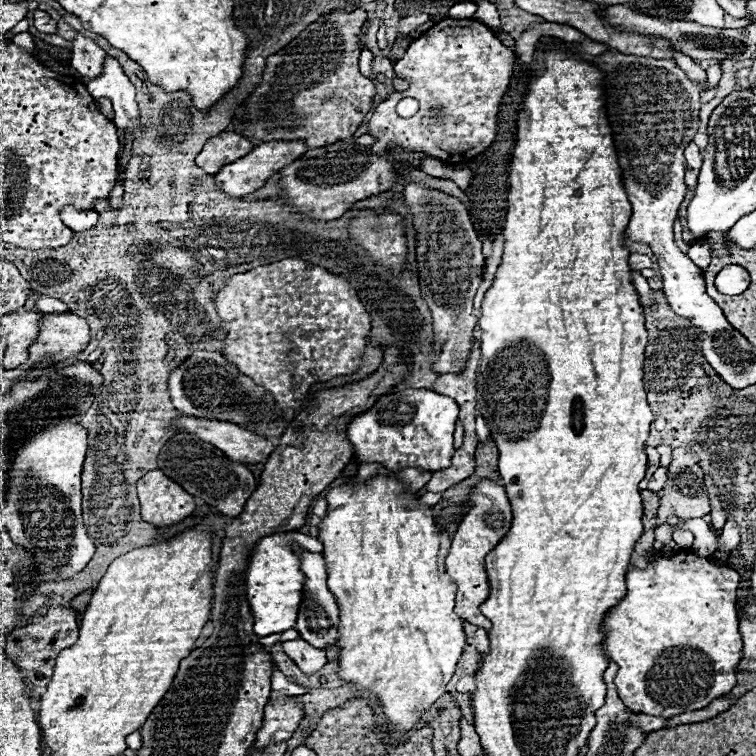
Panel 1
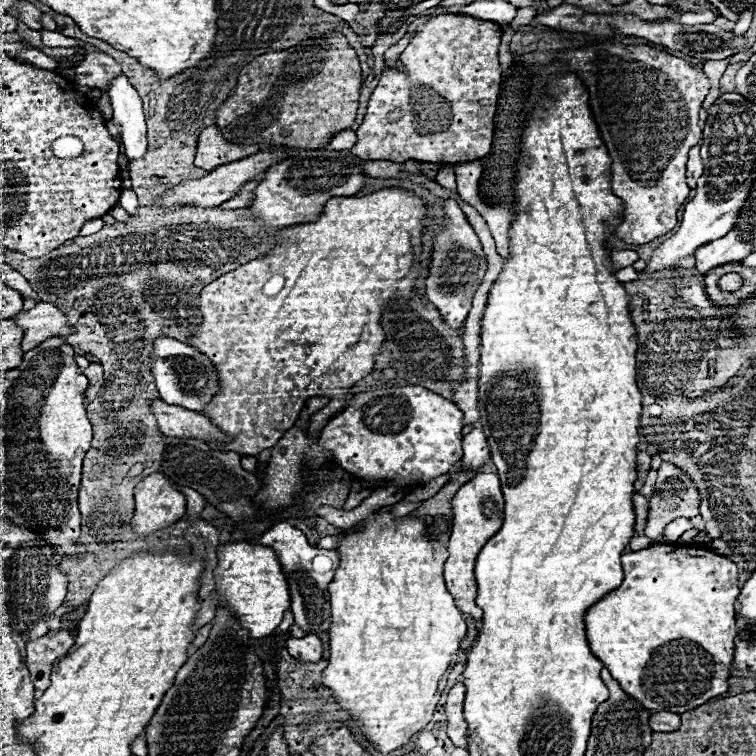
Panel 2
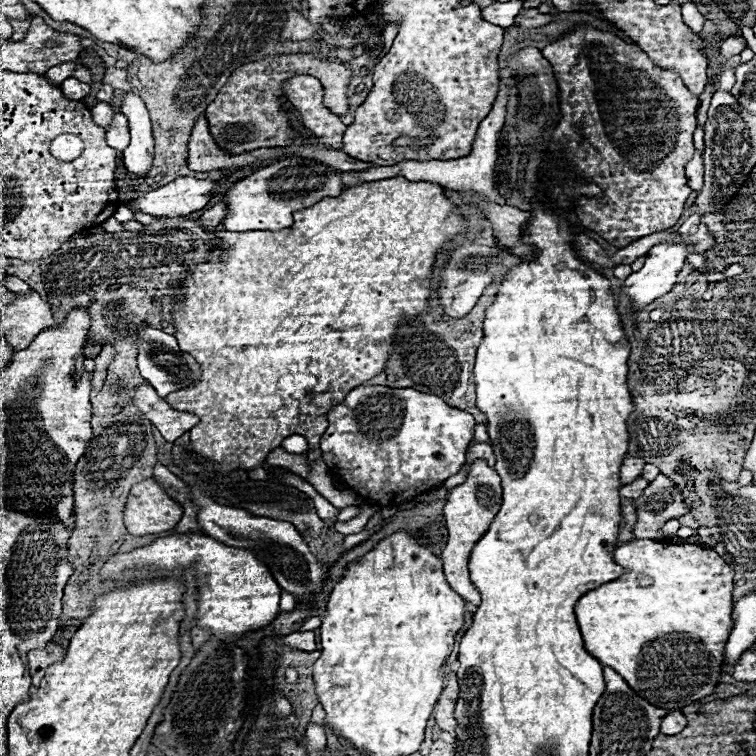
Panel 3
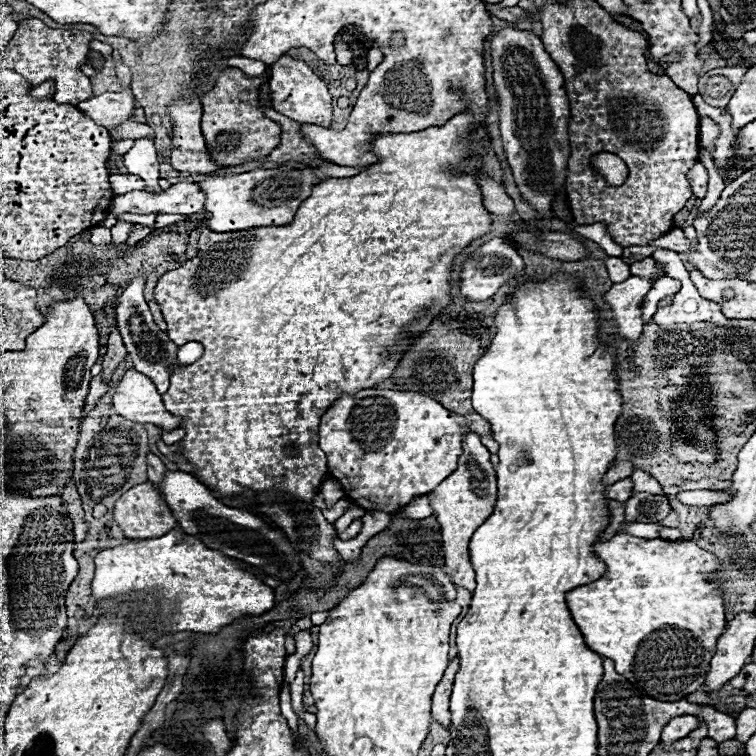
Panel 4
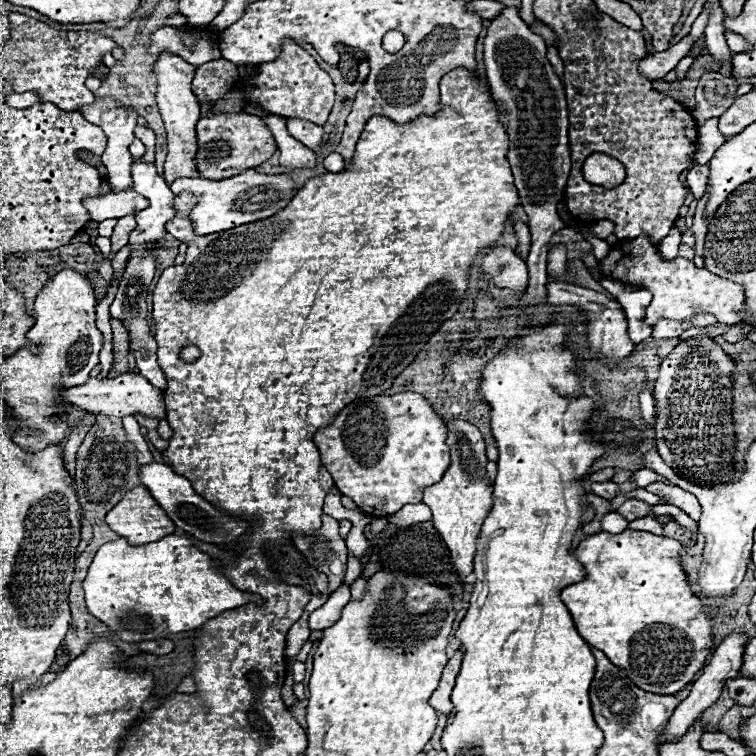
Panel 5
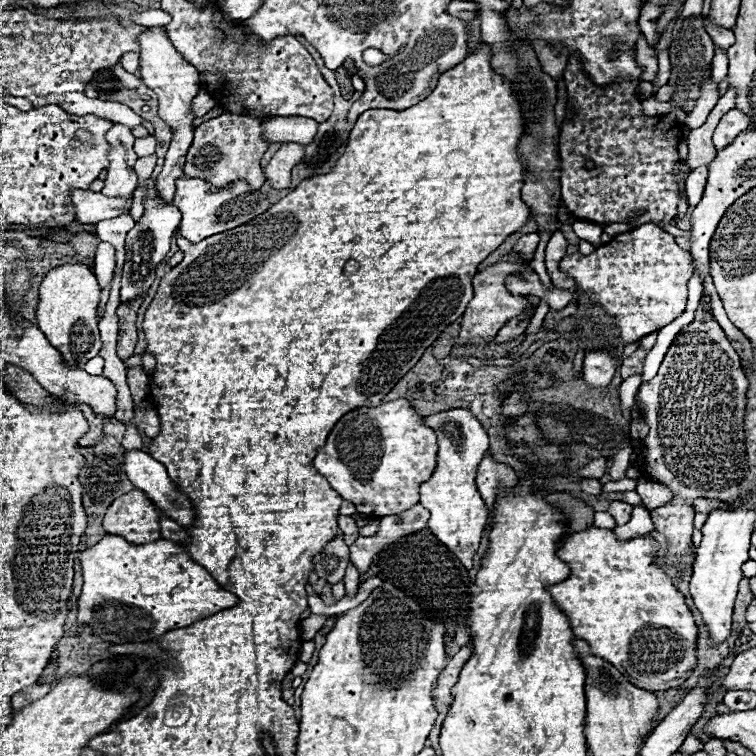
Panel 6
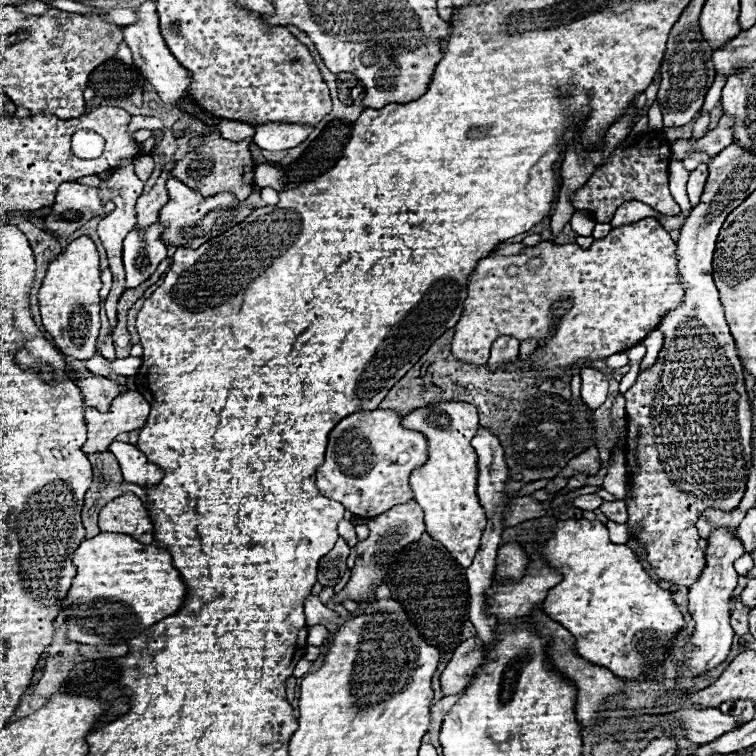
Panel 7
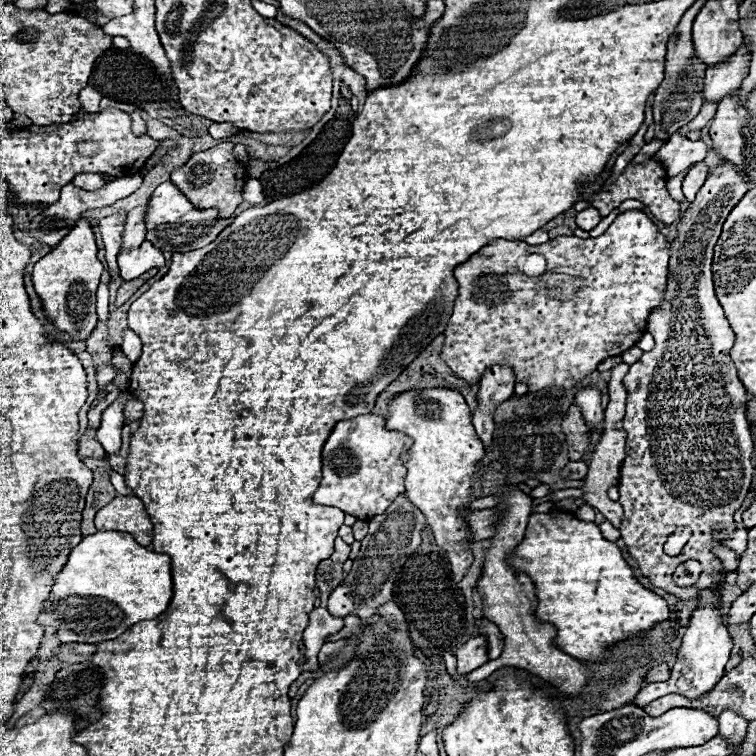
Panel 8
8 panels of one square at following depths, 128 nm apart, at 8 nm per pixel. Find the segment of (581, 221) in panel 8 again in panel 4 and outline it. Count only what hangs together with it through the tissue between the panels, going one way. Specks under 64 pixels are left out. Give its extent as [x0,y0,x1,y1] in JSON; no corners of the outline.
[606,256,630,282]

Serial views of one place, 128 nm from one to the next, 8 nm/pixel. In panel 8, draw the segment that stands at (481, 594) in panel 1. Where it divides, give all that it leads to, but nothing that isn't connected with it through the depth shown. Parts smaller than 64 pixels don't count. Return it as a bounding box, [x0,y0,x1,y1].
[386,390,484,580]

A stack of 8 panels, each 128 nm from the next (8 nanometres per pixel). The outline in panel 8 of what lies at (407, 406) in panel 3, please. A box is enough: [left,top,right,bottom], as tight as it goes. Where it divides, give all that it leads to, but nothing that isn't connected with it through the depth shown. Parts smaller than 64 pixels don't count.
[314,414,412,520]

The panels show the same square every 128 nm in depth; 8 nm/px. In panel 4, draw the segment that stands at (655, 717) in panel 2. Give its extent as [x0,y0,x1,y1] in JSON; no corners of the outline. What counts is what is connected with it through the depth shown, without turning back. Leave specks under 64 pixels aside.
[662,714,698,744]

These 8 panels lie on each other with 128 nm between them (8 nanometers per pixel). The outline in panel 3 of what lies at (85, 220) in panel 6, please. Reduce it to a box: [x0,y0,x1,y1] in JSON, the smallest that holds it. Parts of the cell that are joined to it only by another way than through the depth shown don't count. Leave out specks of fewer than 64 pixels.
[134,176,220,216]

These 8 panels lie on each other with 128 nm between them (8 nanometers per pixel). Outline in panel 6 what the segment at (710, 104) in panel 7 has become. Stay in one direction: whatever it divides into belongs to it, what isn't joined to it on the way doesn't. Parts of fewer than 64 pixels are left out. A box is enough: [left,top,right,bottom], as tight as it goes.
[712,44,728,82]

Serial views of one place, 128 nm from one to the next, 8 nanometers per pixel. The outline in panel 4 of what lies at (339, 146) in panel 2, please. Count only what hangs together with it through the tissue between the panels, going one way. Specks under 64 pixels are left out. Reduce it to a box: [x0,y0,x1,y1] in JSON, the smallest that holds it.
[268,56,332,128]

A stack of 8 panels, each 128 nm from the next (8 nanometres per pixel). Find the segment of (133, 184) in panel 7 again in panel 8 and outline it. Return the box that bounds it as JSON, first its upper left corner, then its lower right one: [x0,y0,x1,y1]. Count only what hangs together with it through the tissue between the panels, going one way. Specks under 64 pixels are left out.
[98,212,126,278]

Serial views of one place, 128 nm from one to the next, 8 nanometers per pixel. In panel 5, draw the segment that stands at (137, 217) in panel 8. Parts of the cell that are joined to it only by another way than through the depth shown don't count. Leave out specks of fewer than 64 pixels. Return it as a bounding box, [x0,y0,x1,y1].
[156,54,200,182]

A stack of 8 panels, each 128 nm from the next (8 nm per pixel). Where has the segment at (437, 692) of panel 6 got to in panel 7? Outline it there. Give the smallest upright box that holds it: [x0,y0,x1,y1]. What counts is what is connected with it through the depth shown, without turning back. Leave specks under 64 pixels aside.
[440,638,484,696]

